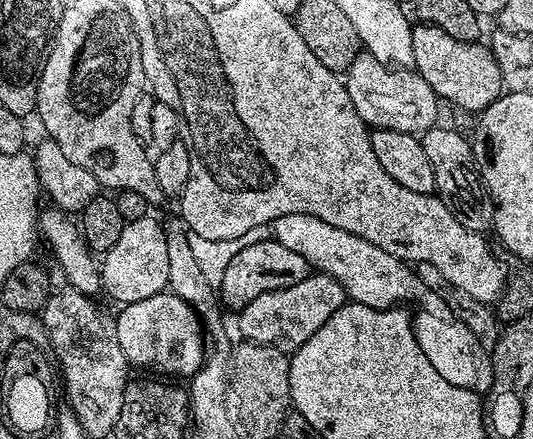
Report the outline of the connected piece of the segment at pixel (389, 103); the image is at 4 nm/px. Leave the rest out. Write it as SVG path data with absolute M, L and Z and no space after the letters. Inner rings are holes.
M363 51L347 69L345 84L349 91L349 99L353 99L353 107L357 111L357 115L361 115L361 119L371 129L405 131L422 135L427 130L436 128L438 121L435 120L438 119L439 108L441 108L440 99L433 91L433 87L429 87L429 83L425 83L425 79L421 79L421 75L415 72L414 68L383 65L377 59L373 59L370 53Z

